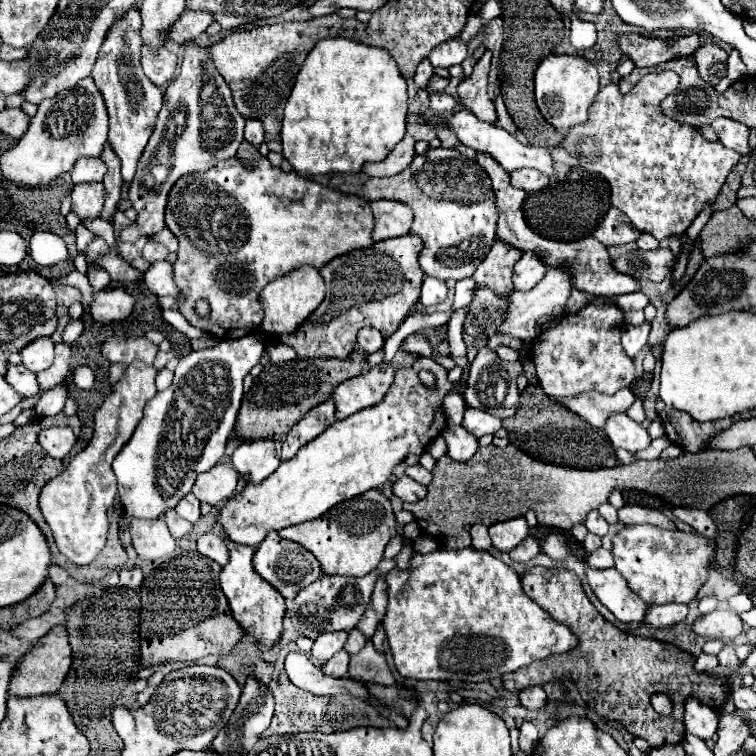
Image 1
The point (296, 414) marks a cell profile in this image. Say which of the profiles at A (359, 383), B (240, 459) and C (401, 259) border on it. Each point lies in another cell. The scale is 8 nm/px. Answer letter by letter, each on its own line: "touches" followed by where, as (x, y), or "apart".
A: touches (346, 380)
B: touches (258, 439)
C: touches (327, 357)

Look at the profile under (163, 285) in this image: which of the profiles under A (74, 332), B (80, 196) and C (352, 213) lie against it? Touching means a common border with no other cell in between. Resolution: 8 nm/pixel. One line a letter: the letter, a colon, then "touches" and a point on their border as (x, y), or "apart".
A: apart
B: apart
C: touches (176, 284)

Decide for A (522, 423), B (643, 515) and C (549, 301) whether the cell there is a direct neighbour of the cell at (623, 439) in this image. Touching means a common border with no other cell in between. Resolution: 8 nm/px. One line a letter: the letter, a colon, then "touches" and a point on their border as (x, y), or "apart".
A: touches (608, 439)
B: apart
C: apart

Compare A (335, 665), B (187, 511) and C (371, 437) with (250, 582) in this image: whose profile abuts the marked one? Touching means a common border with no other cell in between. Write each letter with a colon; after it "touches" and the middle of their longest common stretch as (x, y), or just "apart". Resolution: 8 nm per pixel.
A: apart
B: apart
C: touches (239, 544)

